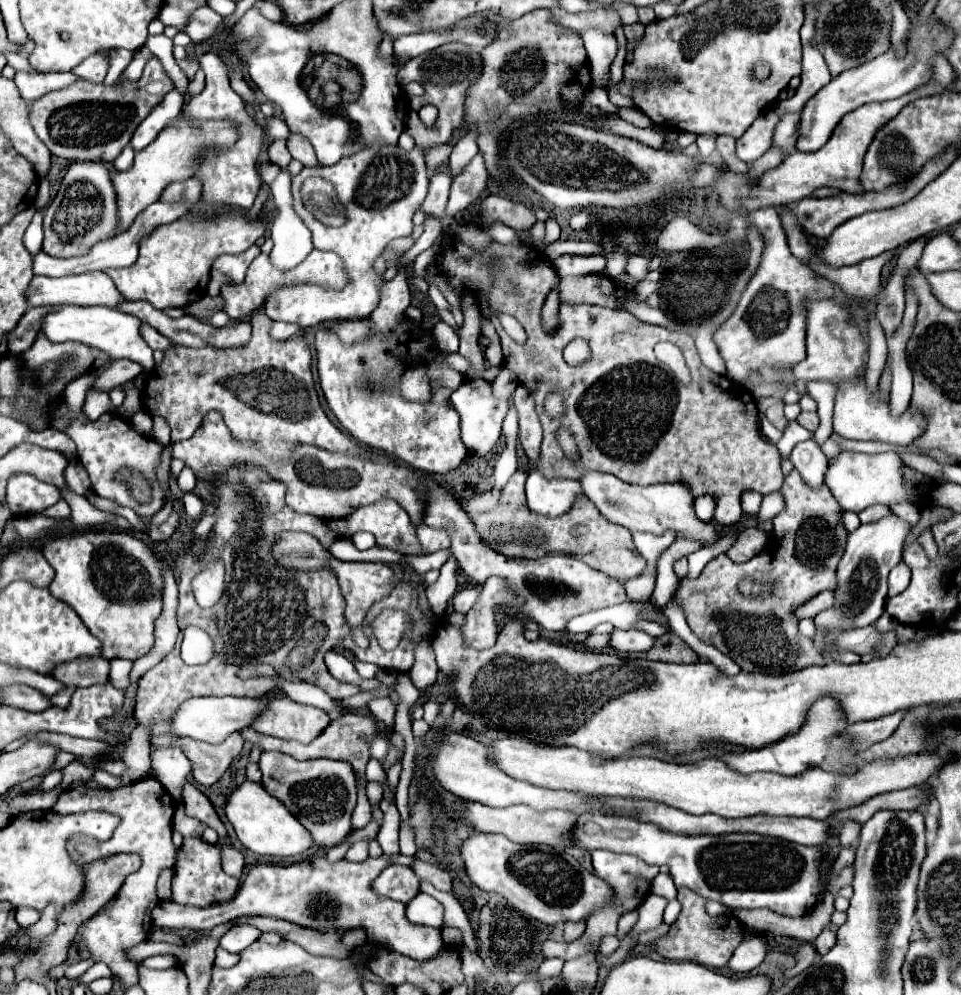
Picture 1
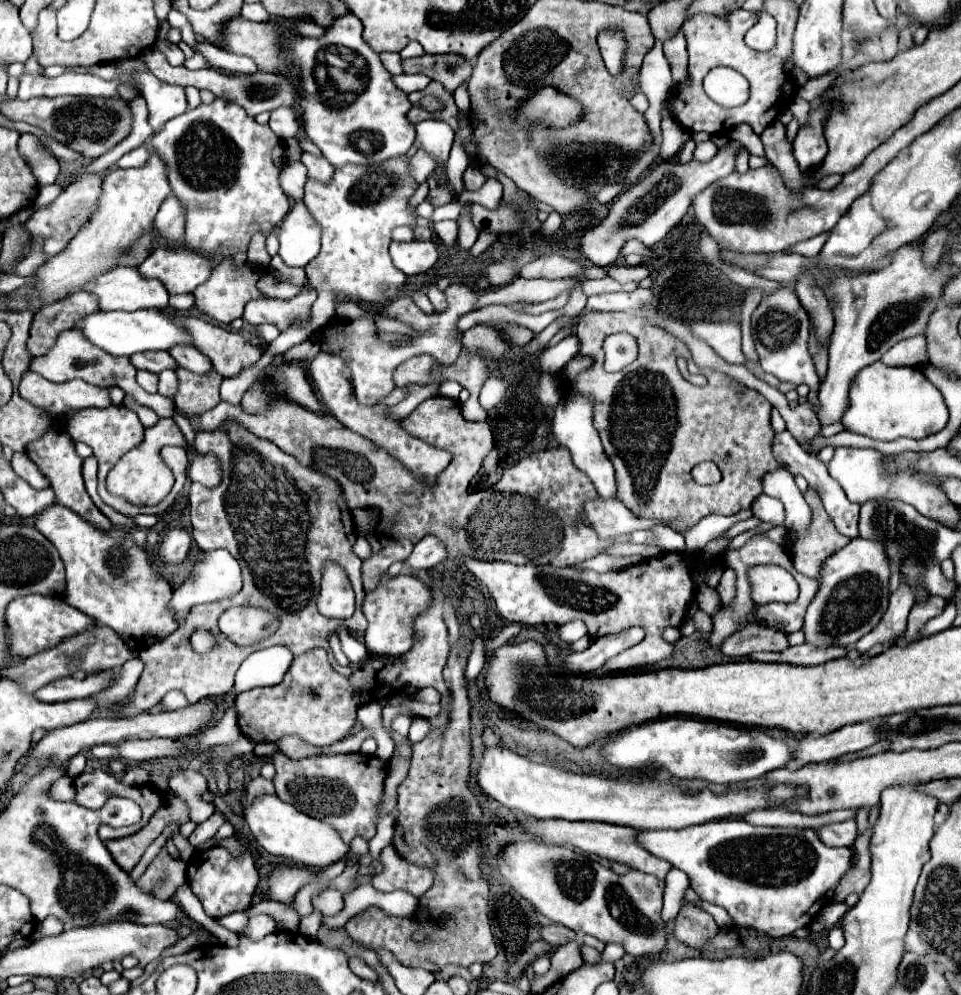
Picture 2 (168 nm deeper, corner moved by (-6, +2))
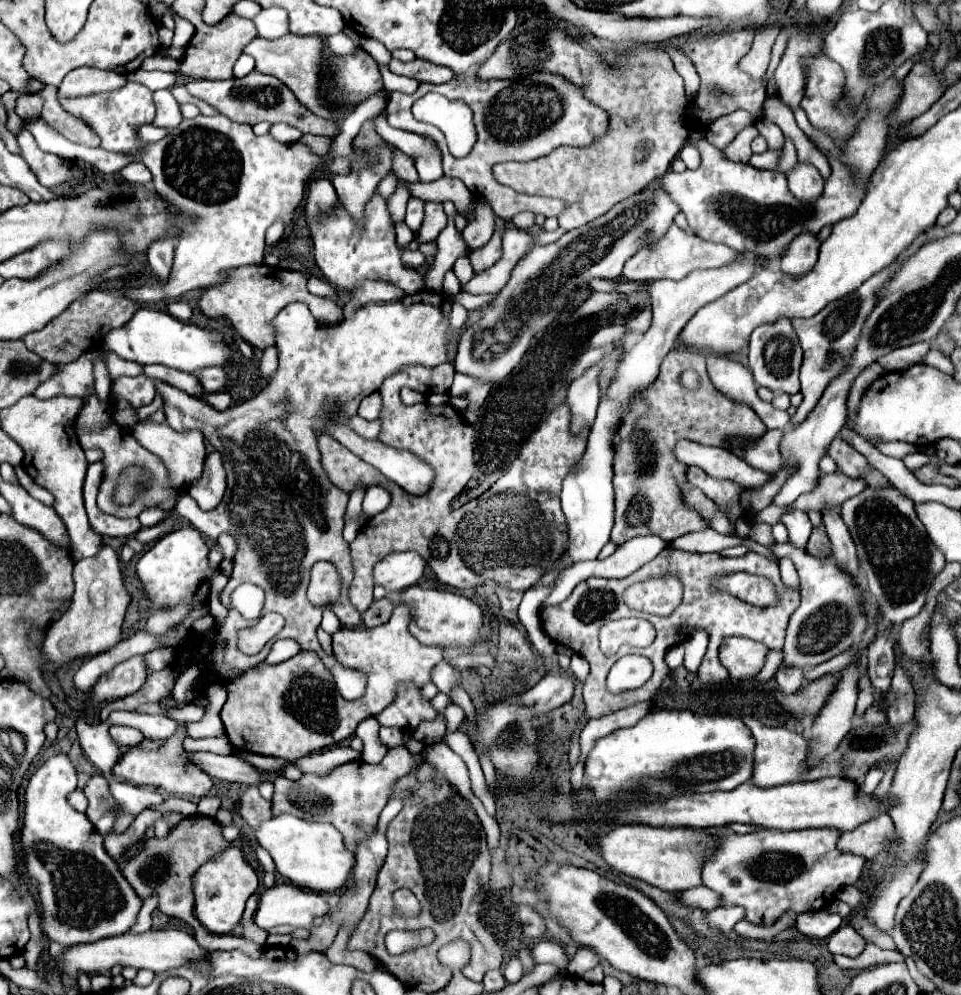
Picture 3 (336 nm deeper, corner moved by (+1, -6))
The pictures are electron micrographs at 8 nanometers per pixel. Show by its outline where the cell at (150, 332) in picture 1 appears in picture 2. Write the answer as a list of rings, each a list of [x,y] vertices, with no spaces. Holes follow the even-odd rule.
[[[174,346],[170,350],[172,358],[186,370],[196,372],[196,374],[208,374],[214,370],[212,362],[208,360],[208,356],[204,356],[198,348],[194,346]]]

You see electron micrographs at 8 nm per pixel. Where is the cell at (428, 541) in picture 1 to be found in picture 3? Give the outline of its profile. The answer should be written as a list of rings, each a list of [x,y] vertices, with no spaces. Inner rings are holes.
[[[393,552],[385,556],[373,572],[375,584],[387,588],[387,592],[401,592],[415,586],[427,568],[427,562],[417,552]]]

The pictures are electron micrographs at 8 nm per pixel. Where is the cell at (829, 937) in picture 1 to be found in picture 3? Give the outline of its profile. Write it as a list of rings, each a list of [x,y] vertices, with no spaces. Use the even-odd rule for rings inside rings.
[[[845,924],[845,926],[841,926],[839,930],[835,930],[835,932],[829,936],[827,948],[829,948],[831,954],[843,954],[843,956],[855,958],[855,956],[859,956],[859,954],[863,952],[865,940],[863,940],[863,936],[859,936],[859,934],[855,932],[853,926]]]

